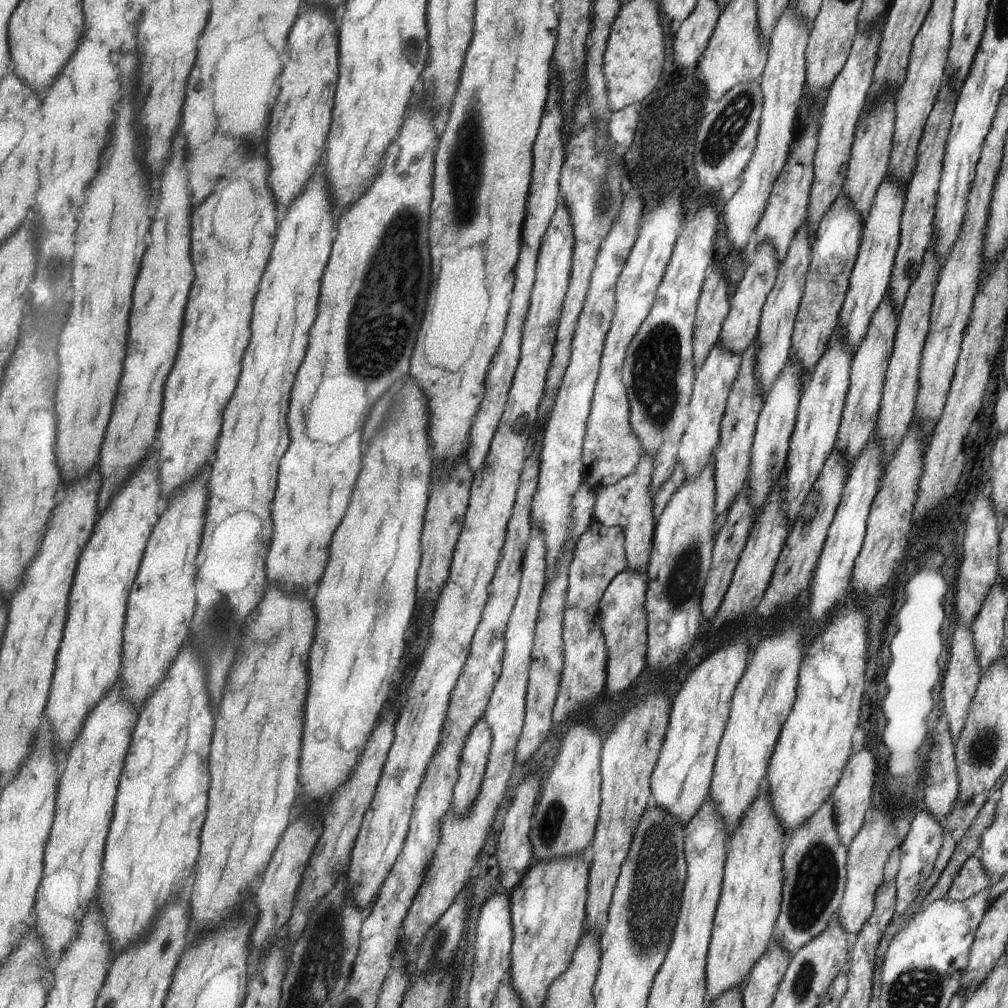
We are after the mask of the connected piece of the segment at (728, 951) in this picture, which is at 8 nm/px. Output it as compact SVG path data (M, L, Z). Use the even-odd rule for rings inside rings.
M764 786L755 797L751 806L741 818L741 823L731 832L726 846L725 868L722 876L722 890L718 896L714 912L709 948L706 954L706 1002L717 998L733 987L743 986L750 974L750 968L758 962L767 950L767 942L772 938L772 931L781 904L781 861L785 836L780 821L774 817L769 796Z

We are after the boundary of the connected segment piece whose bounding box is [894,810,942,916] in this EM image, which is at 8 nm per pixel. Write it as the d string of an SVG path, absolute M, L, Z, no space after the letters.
M925 810L919 812L910 823L910 828L900 844L899 850L899 868L894 877L895 889L895 916L902 915L910 904L915 900L918 892L922 889L923 883L931 874L934 860L937 858L940 844L942 841L942 826L939 821L927 813Z

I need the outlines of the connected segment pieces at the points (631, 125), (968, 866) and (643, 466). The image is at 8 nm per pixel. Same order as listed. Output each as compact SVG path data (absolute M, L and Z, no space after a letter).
M635 104L629 105L609 115L608 131L611 142L620 149L628 148L635 140L640 121L639 111L635 107Z
M977 855L969 857L954 874L952 883L946 892L950 901L962 901L976 895L992 883L990 876L984 871Z
M643 454L636 471L632 475L620 480L617 484L595 491L595 520L604 524L607 528L609 526L620 526L626 532L629 571L646 572L654 548L654 532L657 522L654 519L654 498L653 493L650 491L650 486L656 468L657 464L654 462L654 457Z

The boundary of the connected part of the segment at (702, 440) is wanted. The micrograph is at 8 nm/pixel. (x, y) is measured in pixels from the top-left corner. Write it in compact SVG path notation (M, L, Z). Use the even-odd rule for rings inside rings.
M717 343L706 356L705 362L697 370L694 395L690 404L690 423L685 431L678 454L678 462L686 470L689 481L701 472L717 449L719 428L722 415L725 412L726 399L729 398L730 388L737 378L738 368L741 366L741 356L732 353L725 345Z

